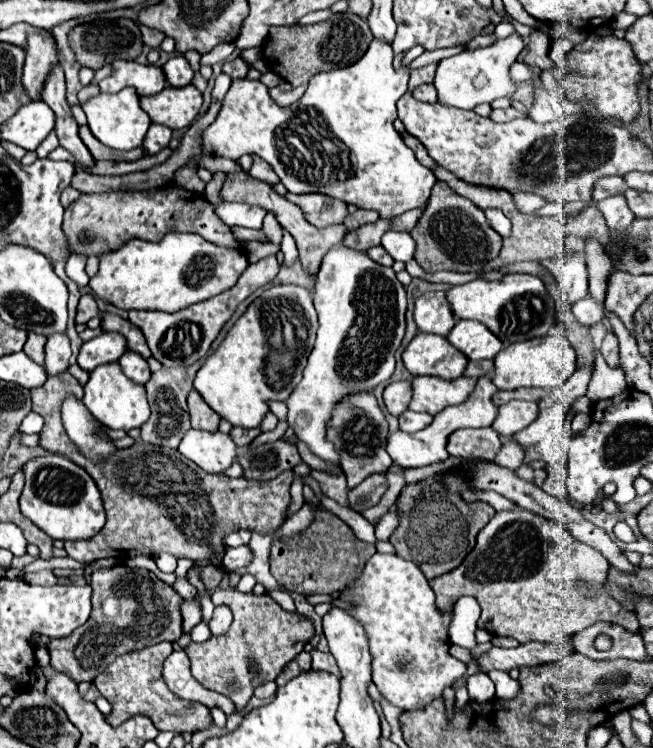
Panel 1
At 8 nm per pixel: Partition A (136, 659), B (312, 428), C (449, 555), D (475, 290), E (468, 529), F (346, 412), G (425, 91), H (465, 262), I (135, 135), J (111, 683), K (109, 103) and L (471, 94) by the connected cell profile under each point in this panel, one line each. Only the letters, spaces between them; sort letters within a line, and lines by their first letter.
A J
B
C E
D
F
G
H
I K
L

